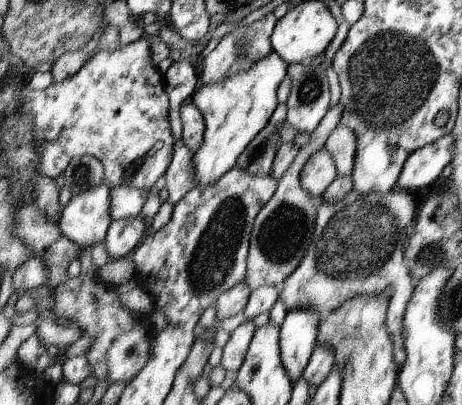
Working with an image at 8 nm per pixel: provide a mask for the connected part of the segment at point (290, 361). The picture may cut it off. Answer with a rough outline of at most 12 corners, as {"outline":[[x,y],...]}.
{"outline":[[289,311],[280,354],[293,386],[316,347],[318,312]]}

